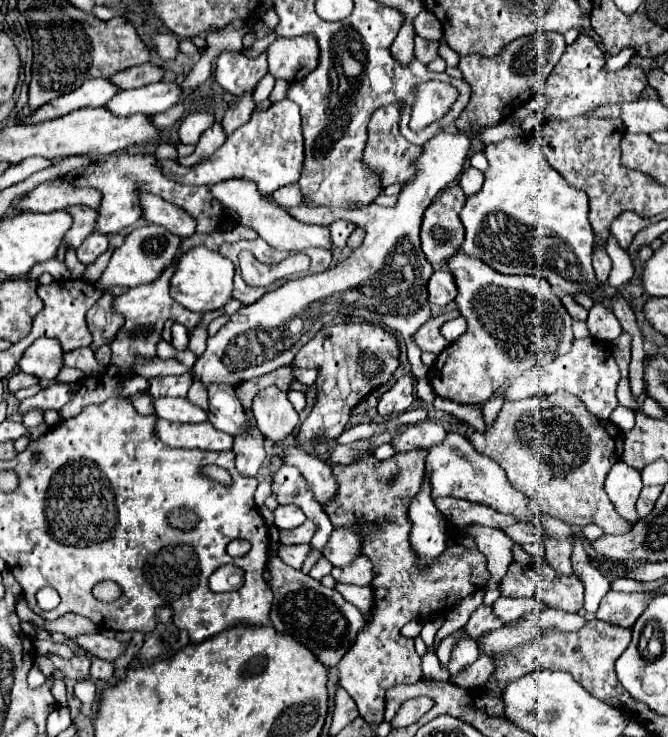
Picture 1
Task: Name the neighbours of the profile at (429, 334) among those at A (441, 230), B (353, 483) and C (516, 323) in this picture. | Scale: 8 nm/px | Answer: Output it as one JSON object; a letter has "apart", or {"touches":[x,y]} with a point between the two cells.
{"A":"apart","B":"apart","C":{"touches":[443,348]}}

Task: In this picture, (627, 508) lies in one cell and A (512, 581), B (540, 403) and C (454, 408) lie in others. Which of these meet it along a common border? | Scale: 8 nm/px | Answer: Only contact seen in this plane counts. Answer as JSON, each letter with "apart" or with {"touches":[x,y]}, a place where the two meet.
{"A":"apart","B":{"touches":[611,500]},"C":"apart"}

